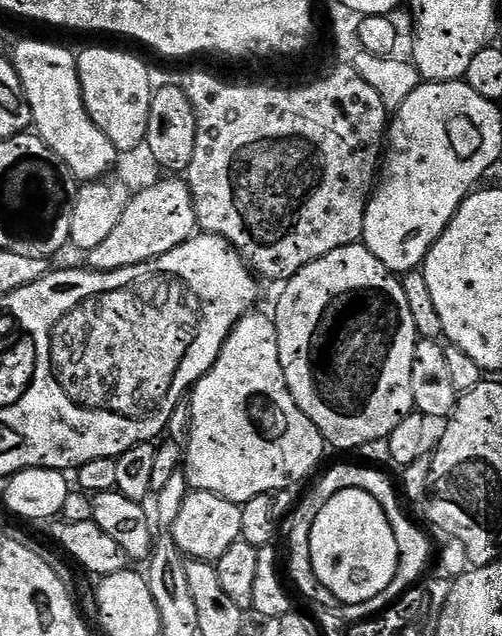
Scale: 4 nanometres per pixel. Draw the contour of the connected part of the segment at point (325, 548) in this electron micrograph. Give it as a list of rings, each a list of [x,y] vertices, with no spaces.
[[[344,489],[343,491],[339,491],[339,495],[328,495],[324,500],[320,502],[321,510],[319,511],[319,515],[315,515],[315,527],[309,529],[310,562],[313,565],[315,575],[319,579],[319,583],[323,583],[323,587],[327,587],[327,591],[331,591],[331,595],[335,595],[341,605],[366,603],[369,599],[375,598],[375,595],[379,595],[381,591],[385,591],[388,584],[395,579],[396,567],[399,563],[399,547],[396,545],[398,530],[389,522],[392,521],[390,514],[386,513],[385,508],[365,489]]]

